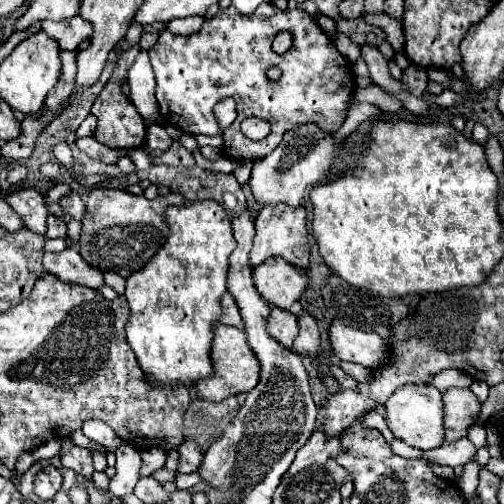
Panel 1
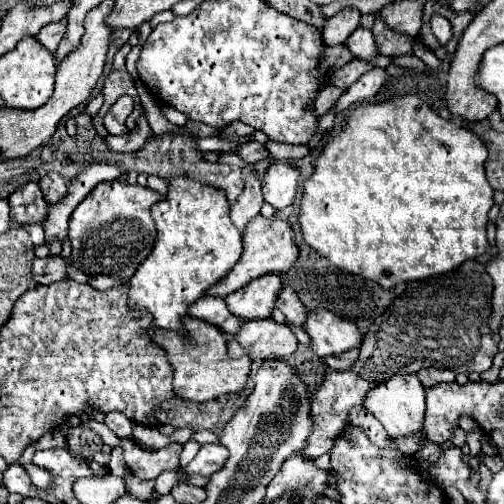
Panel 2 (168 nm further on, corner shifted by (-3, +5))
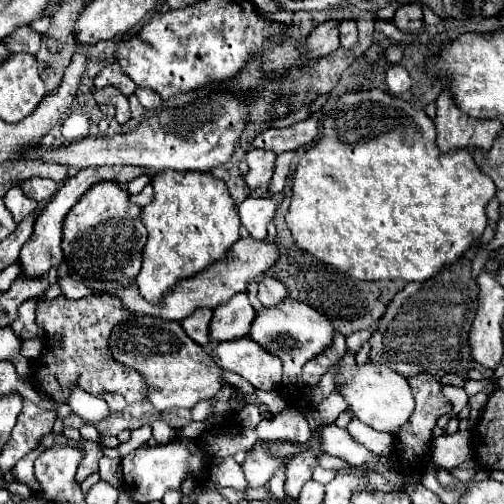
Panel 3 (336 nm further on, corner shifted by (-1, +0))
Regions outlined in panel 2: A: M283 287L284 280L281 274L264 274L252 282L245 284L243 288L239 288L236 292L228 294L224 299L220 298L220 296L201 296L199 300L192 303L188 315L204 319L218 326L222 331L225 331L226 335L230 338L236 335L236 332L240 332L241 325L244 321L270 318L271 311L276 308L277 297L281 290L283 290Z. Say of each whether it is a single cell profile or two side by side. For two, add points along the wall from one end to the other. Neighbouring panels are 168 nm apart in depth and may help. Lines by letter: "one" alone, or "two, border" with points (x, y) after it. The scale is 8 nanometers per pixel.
A: two, border (224, 299), (228, 308), (244, 320)

